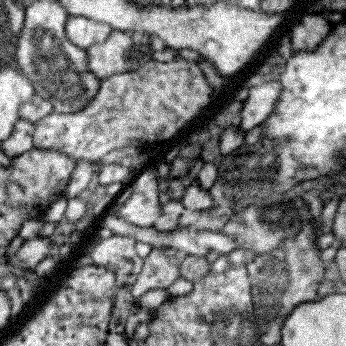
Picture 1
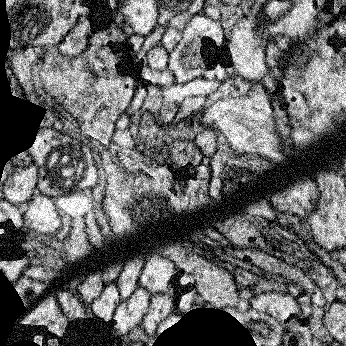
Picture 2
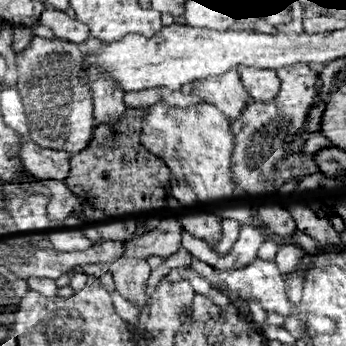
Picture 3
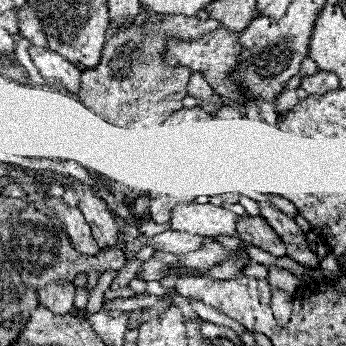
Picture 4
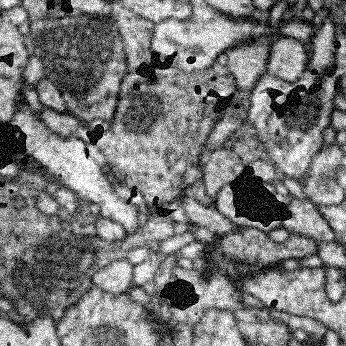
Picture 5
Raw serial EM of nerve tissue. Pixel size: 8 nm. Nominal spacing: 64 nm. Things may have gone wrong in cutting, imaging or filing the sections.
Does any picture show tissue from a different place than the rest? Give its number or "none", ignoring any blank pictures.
2

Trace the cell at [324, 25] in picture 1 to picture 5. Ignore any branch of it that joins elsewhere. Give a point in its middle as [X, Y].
[49, 95]

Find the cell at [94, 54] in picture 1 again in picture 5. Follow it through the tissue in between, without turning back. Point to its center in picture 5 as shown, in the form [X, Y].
[248, 65]

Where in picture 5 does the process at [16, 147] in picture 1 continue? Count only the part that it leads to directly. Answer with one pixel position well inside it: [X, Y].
[342, 121]

